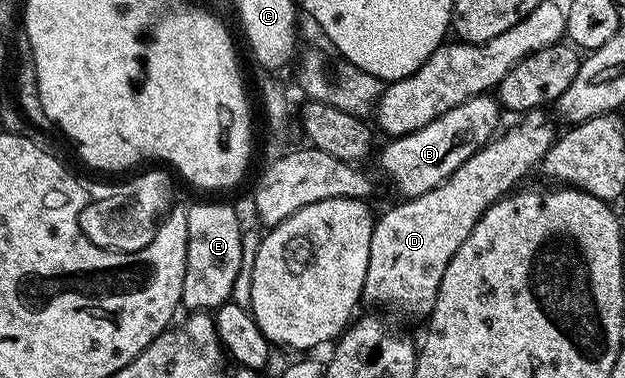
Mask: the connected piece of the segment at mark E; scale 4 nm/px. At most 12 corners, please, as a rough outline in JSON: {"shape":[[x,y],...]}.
{"shape":[[231,206],[186,207],[182,305],[214,312],[242,270]]}

